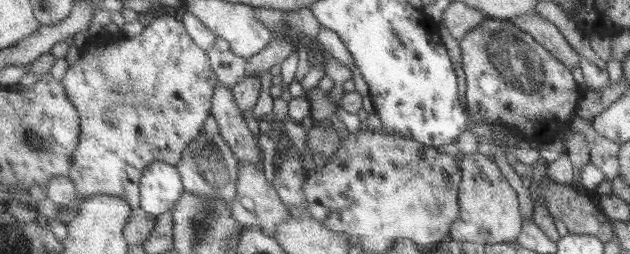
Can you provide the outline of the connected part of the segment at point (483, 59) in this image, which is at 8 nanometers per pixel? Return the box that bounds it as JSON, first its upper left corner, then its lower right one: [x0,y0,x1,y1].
[460,17,584,150]

